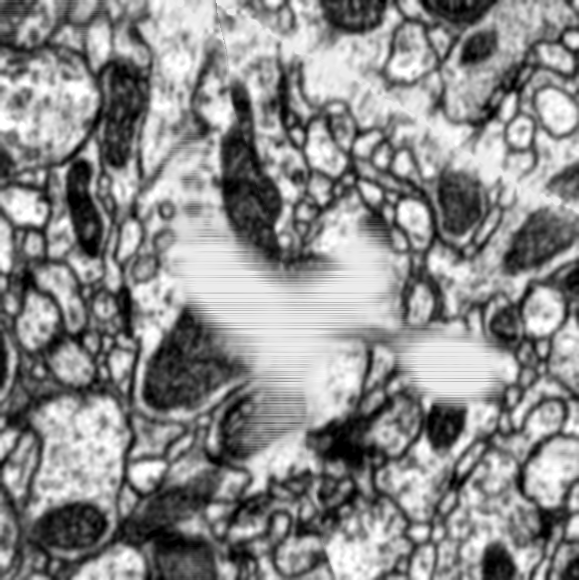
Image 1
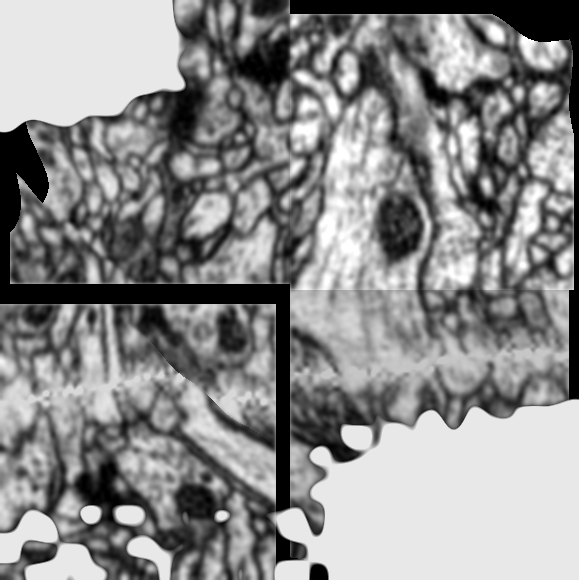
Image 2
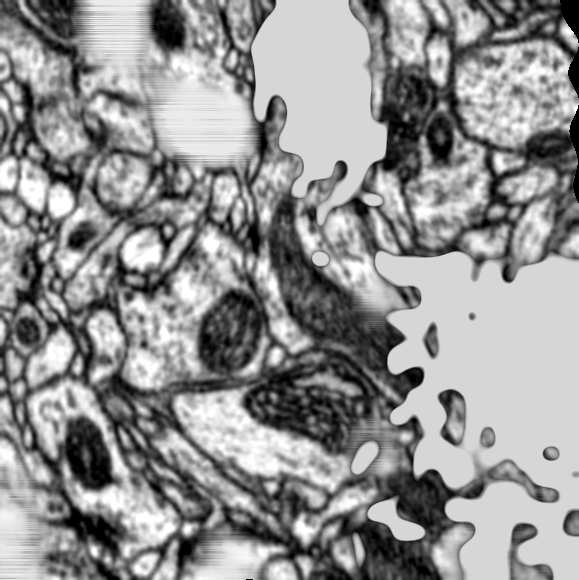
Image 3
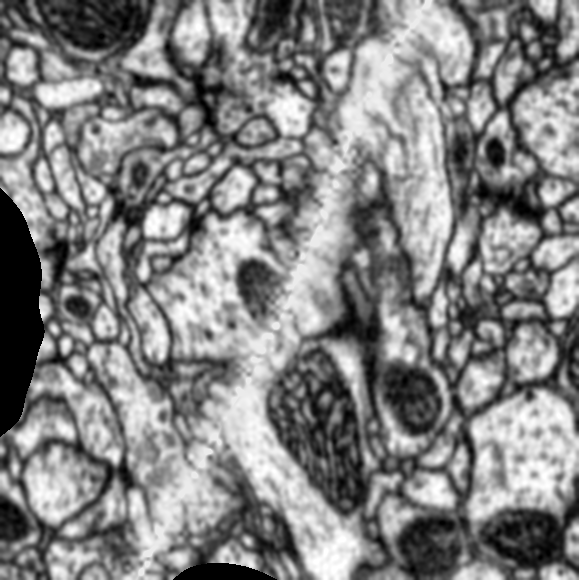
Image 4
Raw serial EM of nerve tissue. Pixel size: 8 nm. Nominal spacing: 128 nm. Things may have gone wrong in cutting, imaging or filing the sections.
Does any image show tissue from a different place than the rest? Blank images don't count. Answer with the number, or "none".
none

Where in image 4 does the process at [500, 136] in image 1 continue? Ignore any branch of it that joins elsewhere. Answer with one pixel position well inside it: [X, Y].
[66, 187]

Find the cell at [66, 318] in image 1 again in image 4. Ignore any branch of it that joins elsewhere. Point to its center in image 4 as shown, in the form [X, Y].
[553, 252]

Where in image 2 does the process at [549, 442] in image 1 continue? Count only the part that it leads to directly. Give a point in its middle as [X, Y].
[4, 494]

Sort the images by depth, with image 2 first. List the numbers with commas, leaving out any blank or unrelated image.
2, 4, 3, 1

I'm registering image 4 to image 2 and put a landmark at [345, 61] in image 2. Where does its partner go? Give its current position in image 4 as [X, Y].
[345, 75]

